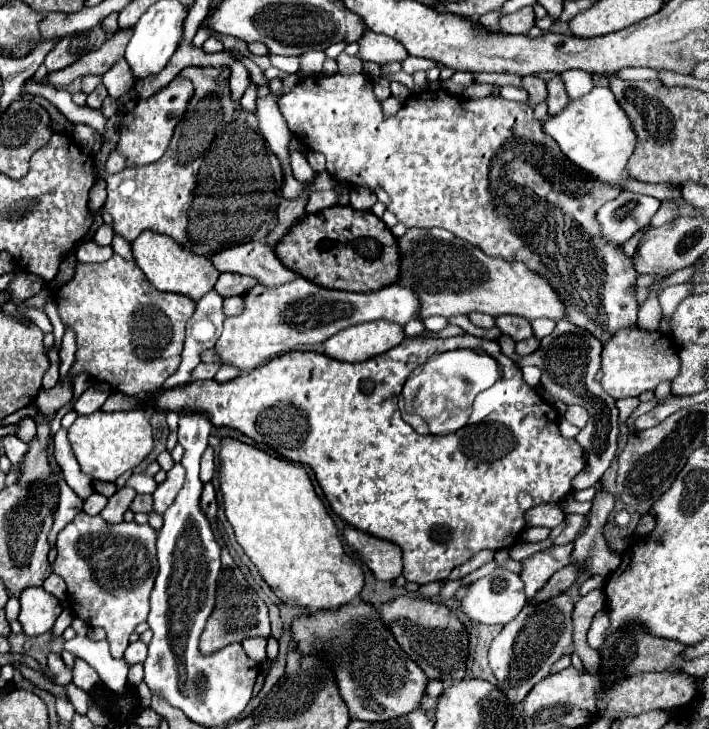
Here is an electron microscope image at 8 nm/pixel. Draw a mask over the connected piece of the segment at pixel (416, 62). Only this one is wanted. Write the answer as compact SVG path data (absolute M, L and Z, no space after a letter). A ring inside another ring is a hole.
M407 56L403 62L401 62L403 70L413 74L415 70L429 70L433 66L437 66L433 60L427 60L427 58L417 58L417 56Z

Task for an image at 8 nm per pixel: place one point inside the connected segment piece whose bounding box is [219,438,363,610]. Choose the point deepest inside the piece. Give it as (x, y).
(282, 526)

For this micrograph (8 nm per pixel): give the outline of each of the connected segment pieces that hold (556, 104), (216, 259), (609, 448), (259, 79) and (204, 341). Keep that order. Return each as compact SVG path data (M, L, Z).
M557 76L557 78L549 80L549 82L547 82L547 90L549 90L549 98L547 98L549 112L547 112L547 114L549 114L549 116L555 116L555 112L563 110L563 108L565 108L565 104L569 102L561 76Z
M263 242L237 244L209 256L211 264L219 272L235 272L257 278L263 286L279 286L293 280L297 274L281 264L273 248Z
M559 320L555 330L541 340L541 346L537 352L533 352L529 356L517 356L513 352L513 356L509 356L521 368L527 364L537 366L541 370L541 386L545 390L549 390L553 400L583 406L589 412L589 424L585 430L593 428L587 434L595 434L595 428L597 428L597 436L577 436L577 442L581 444L581 448L585 452L587 468L583 468L583 472L579 472L579 476L573 480L573 490L583 490L583 488L595 486L601 480L603 472L611 466L611 462L615 458L615 450L617 450L617 436L619 436L617 416L619 416L619 412L615 408L615 400L609 398L609 394L601 388L599 382L595 382L595 374L601 366L601 348L603 348L603 344L597 338L593 338L591 332L577 328L569 320Z
M231 50L231 52L235 58L237 58L247 68L253 82L257 84L257 86L269 84L269 81L263 76L263 71L251 59L236 51Z
M211 290L199 302L197 310L187 322L187 338L185 338L181 363L177 371L163 384L163 388L175 388L183 382L189 382L194 368L201 362L203 350L213 348L223 330L223 298Z

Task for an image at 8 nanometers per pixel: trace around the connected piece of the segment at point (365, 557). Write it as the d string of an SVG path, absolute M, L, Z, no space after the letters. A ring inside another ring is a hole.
M345 528L343 536L377 580L395 580L403 572L401 548L397 548L397 544L369 536L355 528Z

